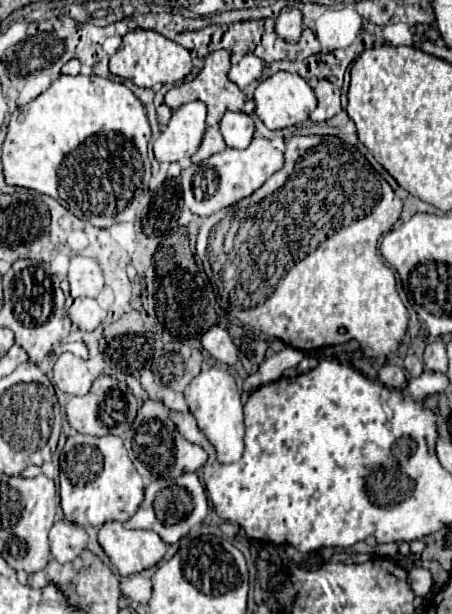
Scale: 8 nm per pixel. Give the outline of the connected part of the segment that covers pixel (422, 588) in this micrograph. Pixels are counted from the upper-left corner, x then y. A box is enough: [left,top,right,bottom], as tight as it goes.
[408,568,432,598]

